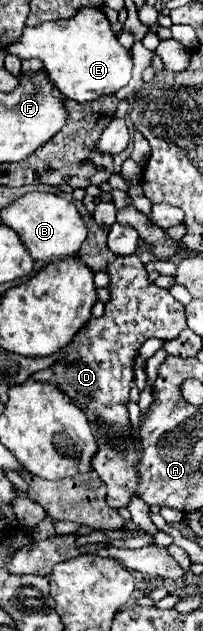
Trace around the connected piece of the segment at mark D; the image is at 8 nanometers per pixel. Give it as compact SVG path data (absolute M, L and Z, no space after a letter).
M124 256L118 258L114 264L110 264L108 274L112 278L110 284L110 302L106 304L106 312L102 318L92 318L86 328L82 328L82 332L78 332L78 336L74 338L74 342L70 344L74 350L58 360L52 370L54 376L50 378L52 384L56 384L78 408L82 408L88 418L98 418L108 426L108 434L112 438L112 444L116 446L118 436L126 436L130 432L130 422L128 422L128 410L126 410L126 402L130 400L130 382L132 382L132 364L134 364L134 354L136 350L148 340L148 338L160 338L160 340L172 340L176 338L184 328L186 328L186 316L184 316L184 306L180 302L176 302L168 290L158 288L156 284L152 284L148 280L148 272L142 264L142 260L138 256Z

